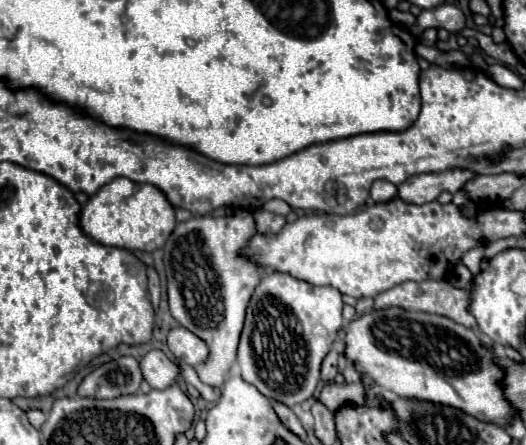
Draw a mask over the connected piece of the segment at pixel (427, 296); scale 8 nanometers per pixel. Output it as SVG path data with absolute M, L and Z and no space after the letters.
M422 280L422 282L402 282L392 286L390 290L380 292L378 296L374 296L374 310L384 310L384 308L404 308L404 310L418 310L418 312L430 312L430 314L440 314L446 318L452 318L454 322L460 322L472 330L476 330L476 334L480 334L476 320L468 314L468 290L458 290L454 288L450 282L446 280Z

